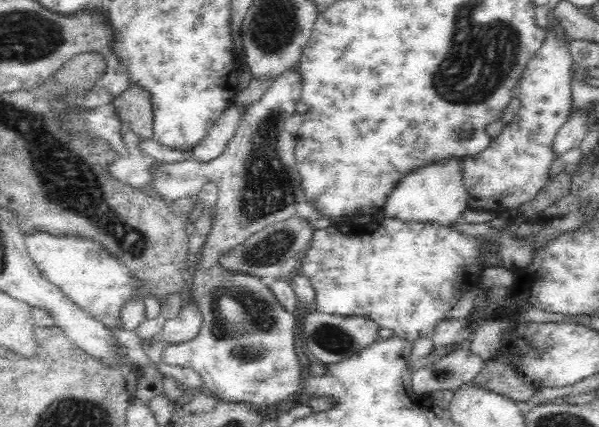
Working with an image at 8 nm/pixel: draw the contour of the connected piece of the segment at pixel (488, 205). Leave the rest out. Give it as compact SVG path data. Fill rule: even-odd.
M548 31L548 39L536 51L536 55L528 61L522 79L518 83L520 89L520 111L504 125L502 133L494 137L490 147L480 155L458 161L460 181L466 187L470 197L468 207L472 211L486 213L504 213L508 209L516 209L522 203L530 203L536 195L542 193L552 179L552 163L558 159L554 141L558 131L570 119L574 111L572 97L572 57L568 51L566 35Z

